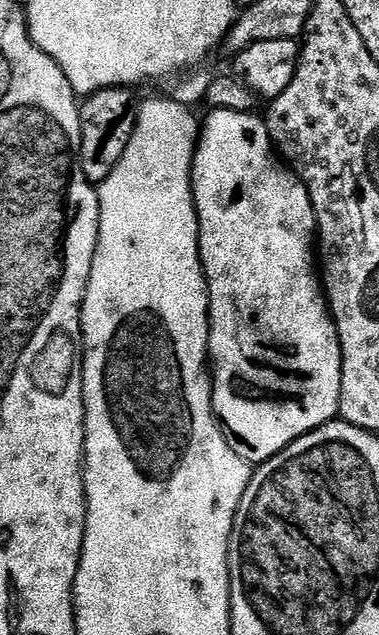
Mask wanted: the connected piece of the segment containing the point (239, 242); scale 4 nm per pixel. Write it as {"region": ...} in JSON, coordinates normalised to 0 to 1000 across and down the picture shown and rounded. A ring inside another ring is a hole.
{"region":[[[580,170],[549,175],[541,187],[530,195],[525,211],[525,225],[515,230],[515,247],[509,249],[509,261],[504,263],[504,298],[509,299],[509,312],[515,313],[515,329],[520,331],[520,343],[525,345],[525,411],[536,416],[536,430],[546,439],[546,461],[551,463],[551,532],[546,534],[546,551],[551,556],[551,573],[562,581],[562,609],[557,614],[557,636],[567,643],[567,658],[580,669],[625,698],[617,701],[623,715],[652,726],[665,734],[697,731],[704,724],[718,724],[731,713],[752,709],[784,690],[794,690],[805,683],[815,683],[828,674],[842,674],[852,668],[887,660],[894,655],[894,628],[900,627],[900,589],[905,587],[905,559],[900,557],[900,545],[894,543],[894,521],[884,512],[884,502],[873,499],[873,488],[863,483],[863,468],[858,455],[847,446],[847,435],[839,427],[821,424],[821,397],[826,403],[826,386],[836,378],[836,361],[831,356],[831,332],[826,331],[826,318],[815,312],[815,306],[805,299],[805,293],[789,283],[789,279],[757,263],[755,257],[720,238],[715,225],[715,213],[704,203],[702,187],[691,181],[665,180],[657,176],[617,176],[615,173],[583,173]]]}

